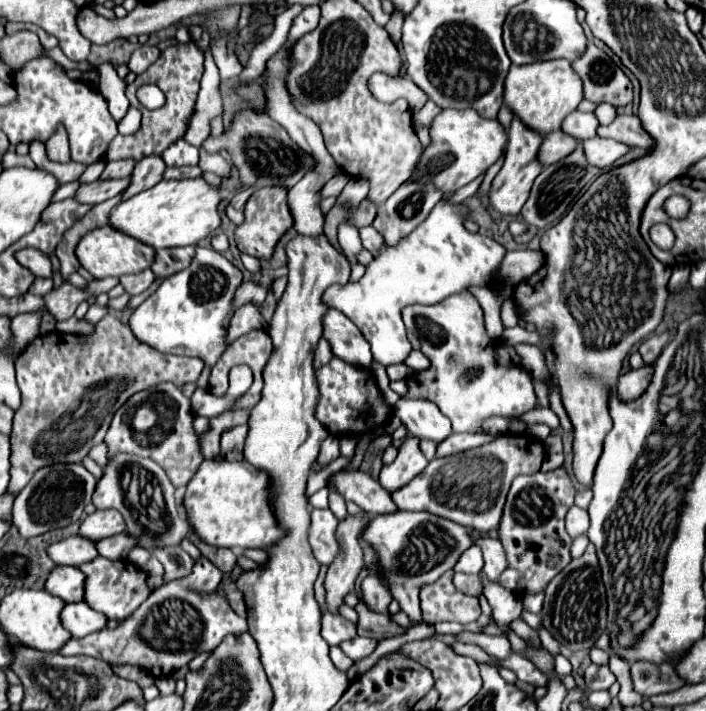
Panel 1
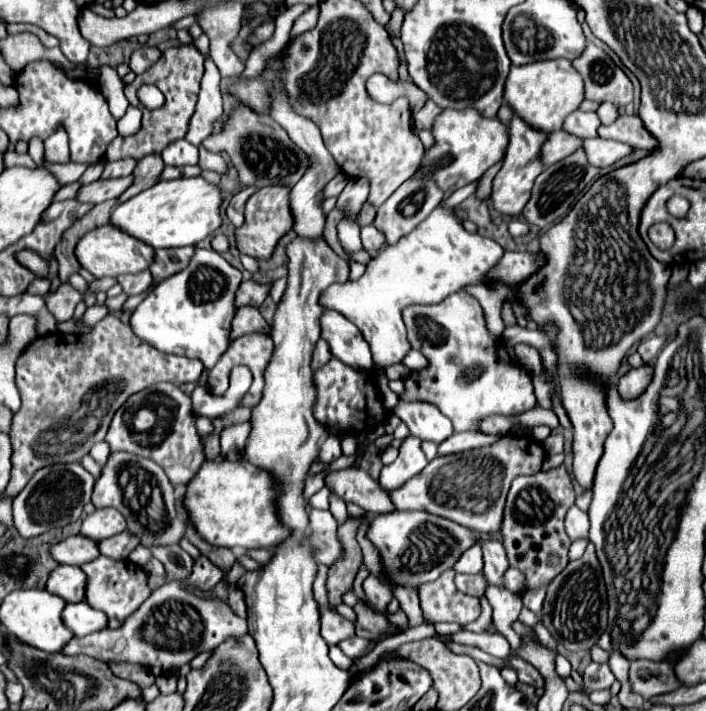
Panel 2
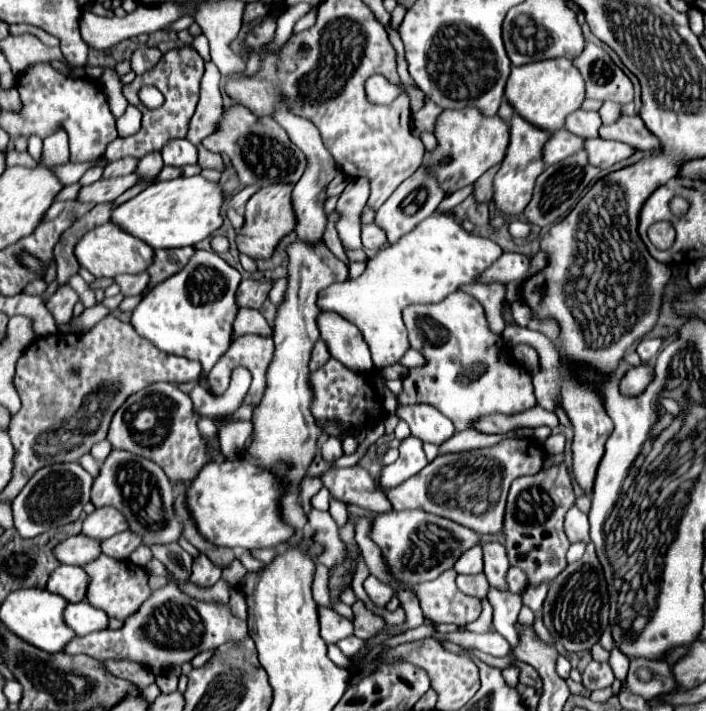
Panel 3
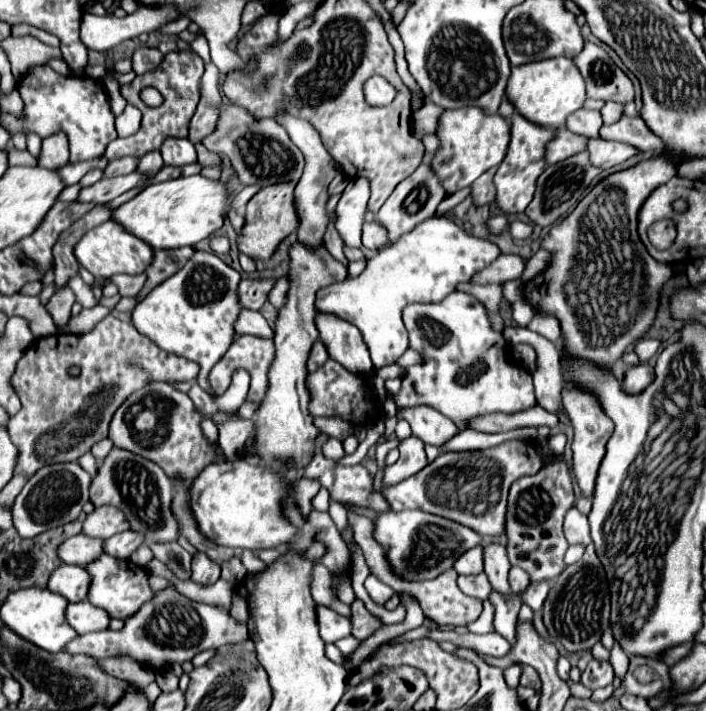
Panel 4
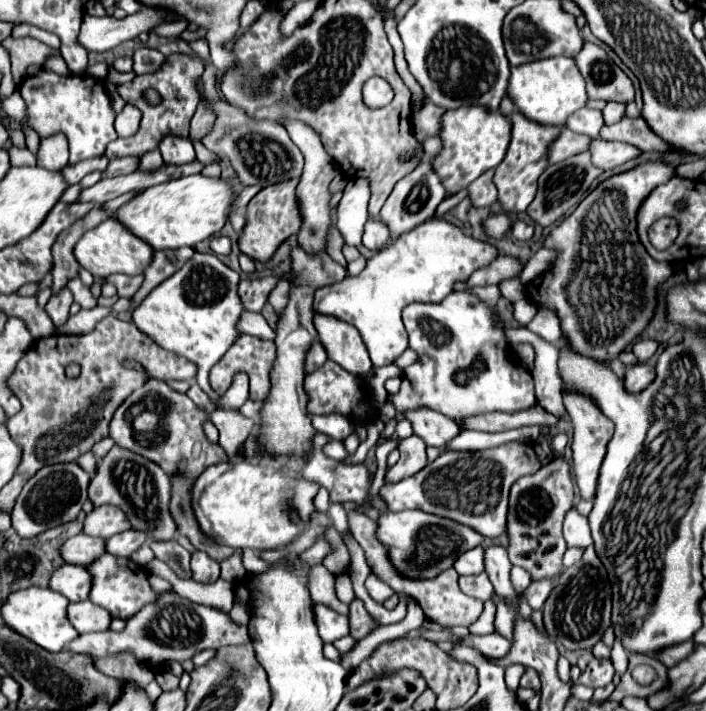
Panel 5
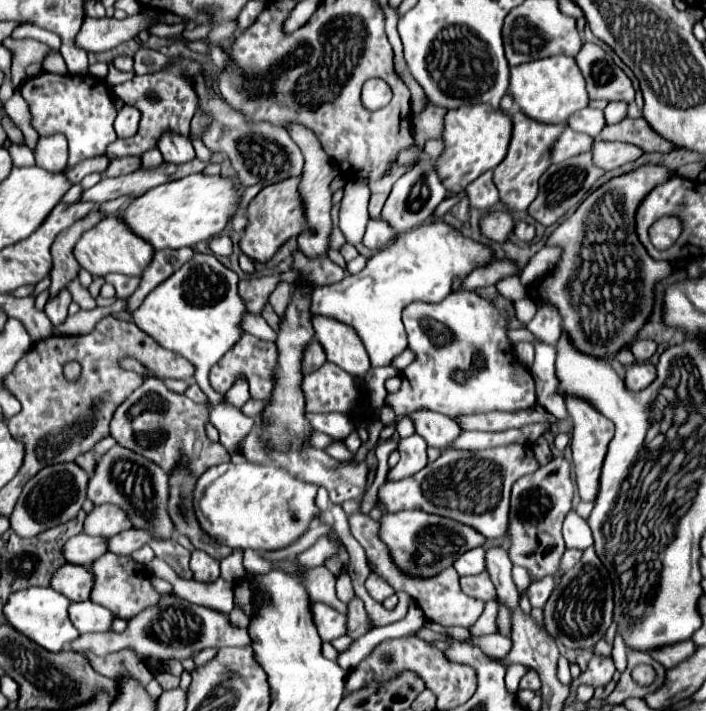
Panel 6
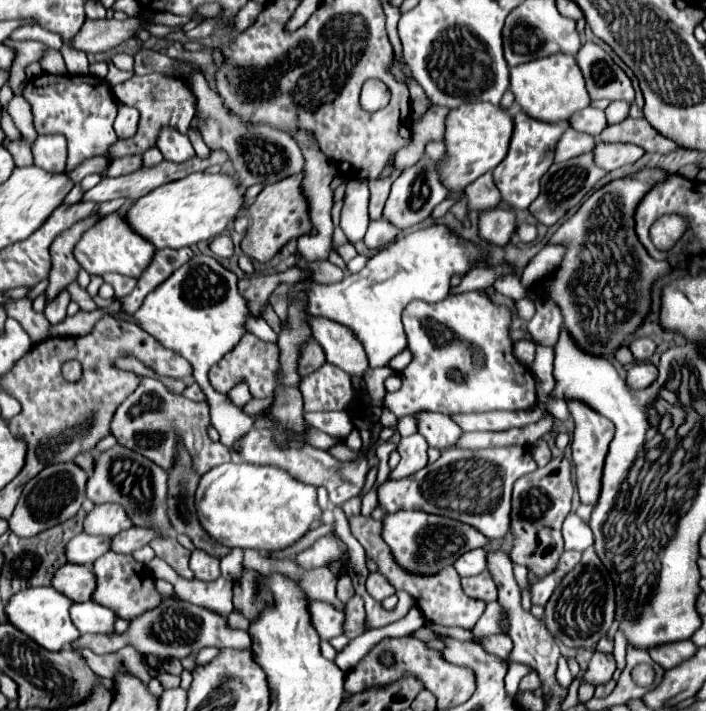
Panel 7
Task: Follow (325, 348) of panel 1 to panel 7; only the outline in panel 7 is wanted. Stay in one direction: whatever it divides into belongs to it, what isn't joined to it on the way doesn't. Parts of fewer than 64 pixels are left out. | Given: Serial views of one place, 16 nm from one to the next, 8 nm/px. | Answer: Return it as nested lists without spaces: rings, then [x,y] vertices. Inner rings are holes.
[[[310,340],[308,344],[300,344],[300,358],[298,358],[298,374],[300,378],[312,374],[316,368],[320,368],[326,362],[324,350],[316,340]]]

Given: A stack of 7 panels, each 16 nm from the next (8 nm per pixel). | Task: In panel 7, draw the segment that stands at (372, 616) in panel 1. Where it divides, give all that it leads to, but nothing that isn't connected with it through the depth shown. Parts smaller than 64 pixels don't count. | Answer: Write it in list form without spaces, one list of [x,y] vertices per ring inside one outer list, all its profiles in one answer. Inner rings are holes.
[[[354,594],[350,598],[350,602],[346,604],[344,614],[346,614],[344,636],[352,640],[352,638],[364,634],[364,616],[366,616],[366,612],[364,612],[364,600],[362,600],[362,596]]]

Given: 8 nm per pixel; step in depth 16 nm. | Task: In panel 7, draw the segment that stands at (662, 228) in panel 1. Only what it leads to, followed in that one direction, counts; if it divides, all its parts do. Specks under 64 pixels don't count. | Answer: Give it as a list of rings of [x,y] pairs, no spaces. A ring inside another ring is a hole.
[[[664,214],[652,226],[652,242],[656,244],[656,248],[662,248],[666,252],[684,236],[686,230],[688,230],[688,222],[684,216]]]

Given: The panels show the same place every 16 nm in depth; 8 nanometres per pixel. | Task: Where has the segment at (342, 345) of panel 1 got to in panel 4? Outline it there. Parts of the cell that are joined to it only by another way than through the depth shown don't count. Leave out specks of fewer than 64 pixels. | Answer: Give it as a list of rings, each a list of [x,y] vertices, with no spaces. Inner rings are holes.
[[[330,314],[316,316],[318,338],[328,348],[328,356],[342,364],[346,370],[358,376],[366,376],[372,370],[372,360],[360,332],[346,320]]]

